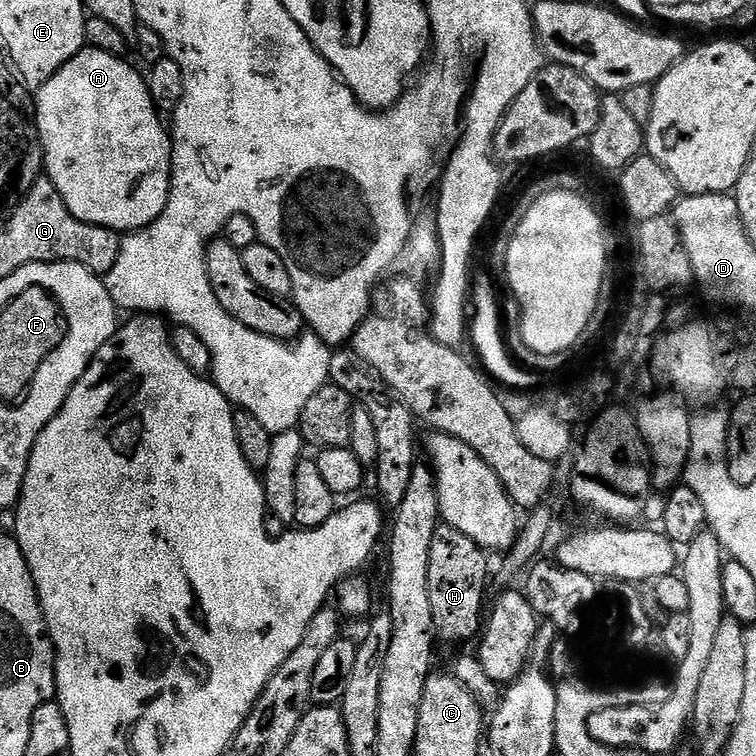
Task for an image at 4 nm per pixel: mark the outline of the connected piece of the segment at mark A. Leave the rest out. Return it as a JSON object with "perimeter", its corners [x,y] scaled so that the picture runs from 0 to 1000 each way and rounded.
{"perimeter":[[[112,62],[102,74],[93,77],[93,82],[83,85],[50,118],[45,127],[48,169],[53,173],[53,190],[58,194],[58,221],[62,237],[71,241],[77,257],[82,257],[82,267],[87,267],[87,272],[93,278],[93,283],[98,283],[98,288],[103,288],[108,294],[119,294],[130,299],[148,302],[160,310],[181,307],[185,302],[198,299],[198,294],[204,294],[209,288],[209,283],[214,283],[214,278],[220,278],[220,267],[225,257],[225,246],[228,245],[228,181],[218,160],[217,164],[212,160],[214,157],[212,144],[208,143],[198,130],[198,119],[196,118],[192,97],[189,94],[184,95],[177,86],[168,85],[167,81],[168,78],[164,74],[140,71],[128,63]]]}

